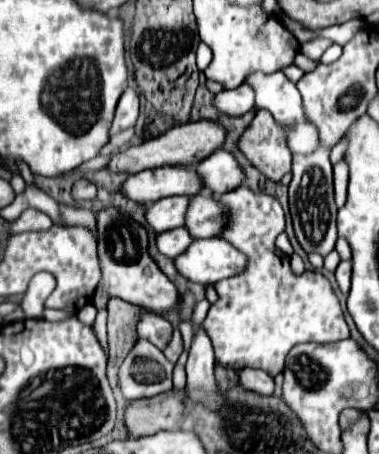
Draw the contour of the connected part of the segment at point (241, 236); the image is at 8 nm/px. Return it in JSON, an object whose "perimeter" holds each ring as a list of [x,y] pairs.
{"perimeter":[[[238,186],[236,190],[218,196],[230,208],[230,220],[220,238],[228,240],[232,246],[238,246],[240,252],[248,256],[248,266],[242,274],[226,278],[216,283],[218,302],[210,306],[210,312],[204,320],[206,332],[212,342],[216,342],[216,362],[224,368],[260,368],[270,376],[276,376],[284,368],[288,350],[302,342],[338,342],[350,336],[350,330],[344,322],[340,302],[332,292],[330,282],[316,270],[304,270],[304,274],[294,276],[290,272],[290,258],[276,248],[276,236],[284,232],[284,210],[280,202],[270,194],[252,192],[248,186]]]}

